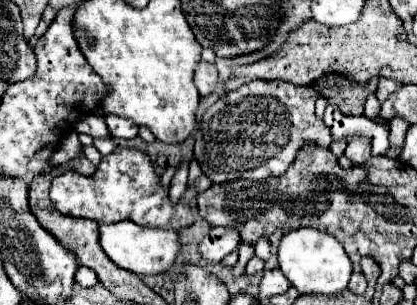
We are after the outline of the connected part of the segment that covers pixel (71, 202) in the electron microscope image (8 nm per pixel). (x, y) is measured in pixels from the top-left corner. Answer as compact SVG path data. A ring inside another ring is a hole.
M116 148L112 154L104 156L92 176L82 176L78 172L64 172L62 176L56 176L52 180L50 200L62 214L92 218L98 224L132 220L142 226L180 230L194 222L186 204L170 202L168 192L160 186L160 178L152 168L150 158L134 148Z

